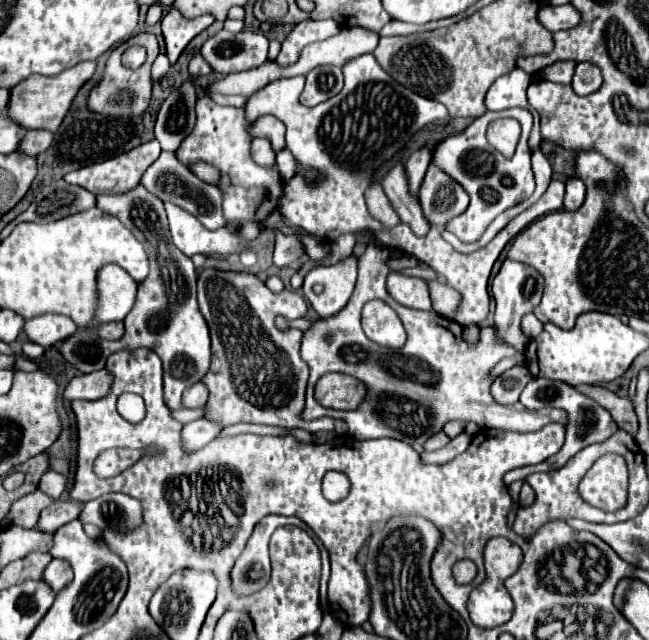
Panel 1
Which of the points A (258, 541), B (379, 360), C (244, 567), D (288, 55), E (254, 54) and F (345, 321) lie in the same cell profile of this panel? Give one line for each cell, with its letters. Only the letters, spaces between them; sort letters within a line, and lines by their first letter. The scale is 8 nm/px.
A C
B F
D
E

